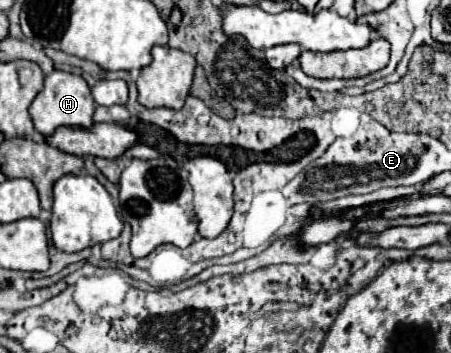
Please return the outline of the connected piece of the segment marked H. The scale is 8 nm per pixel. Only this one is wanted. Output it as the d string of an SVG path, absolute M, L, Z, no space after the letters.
M53 70L51 74L45 76L45 86L29 106L29 114L33 118L35 130L43 136L53 134L57 126L83 126L89 128L93 124L93 112L95 112L95 102L91 96L91 90L87 82L71 72L63 70Z

